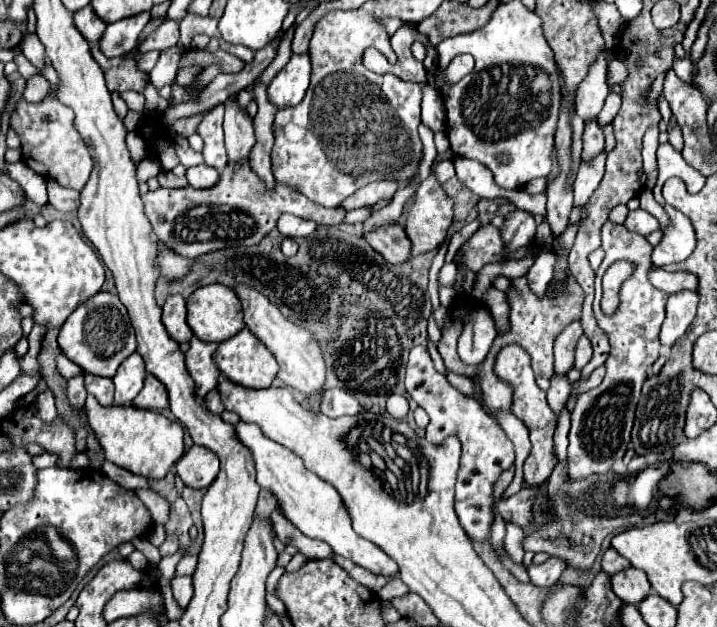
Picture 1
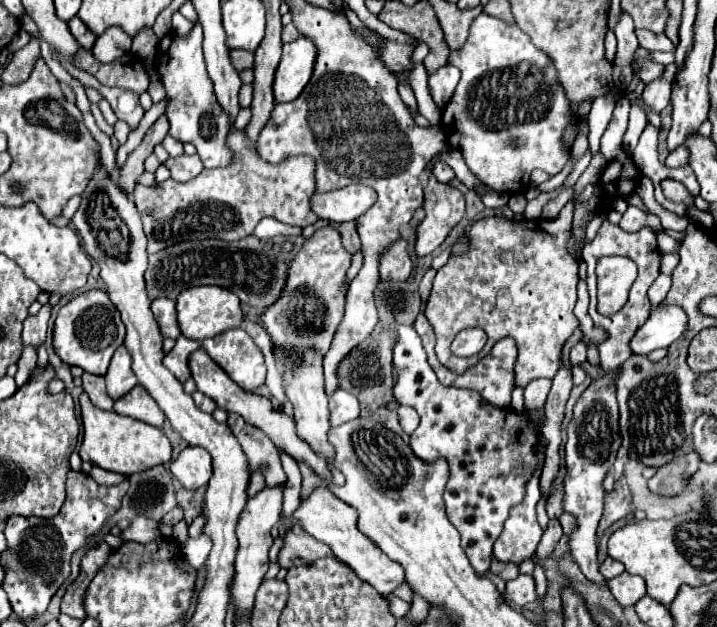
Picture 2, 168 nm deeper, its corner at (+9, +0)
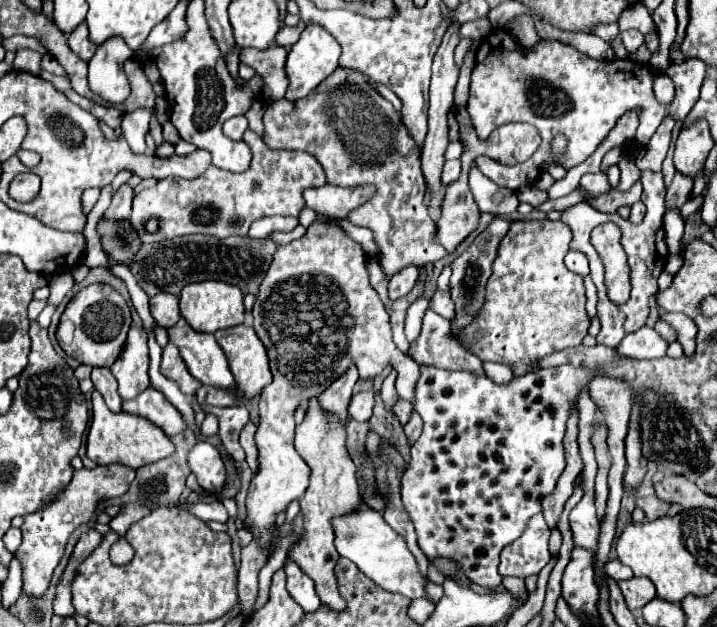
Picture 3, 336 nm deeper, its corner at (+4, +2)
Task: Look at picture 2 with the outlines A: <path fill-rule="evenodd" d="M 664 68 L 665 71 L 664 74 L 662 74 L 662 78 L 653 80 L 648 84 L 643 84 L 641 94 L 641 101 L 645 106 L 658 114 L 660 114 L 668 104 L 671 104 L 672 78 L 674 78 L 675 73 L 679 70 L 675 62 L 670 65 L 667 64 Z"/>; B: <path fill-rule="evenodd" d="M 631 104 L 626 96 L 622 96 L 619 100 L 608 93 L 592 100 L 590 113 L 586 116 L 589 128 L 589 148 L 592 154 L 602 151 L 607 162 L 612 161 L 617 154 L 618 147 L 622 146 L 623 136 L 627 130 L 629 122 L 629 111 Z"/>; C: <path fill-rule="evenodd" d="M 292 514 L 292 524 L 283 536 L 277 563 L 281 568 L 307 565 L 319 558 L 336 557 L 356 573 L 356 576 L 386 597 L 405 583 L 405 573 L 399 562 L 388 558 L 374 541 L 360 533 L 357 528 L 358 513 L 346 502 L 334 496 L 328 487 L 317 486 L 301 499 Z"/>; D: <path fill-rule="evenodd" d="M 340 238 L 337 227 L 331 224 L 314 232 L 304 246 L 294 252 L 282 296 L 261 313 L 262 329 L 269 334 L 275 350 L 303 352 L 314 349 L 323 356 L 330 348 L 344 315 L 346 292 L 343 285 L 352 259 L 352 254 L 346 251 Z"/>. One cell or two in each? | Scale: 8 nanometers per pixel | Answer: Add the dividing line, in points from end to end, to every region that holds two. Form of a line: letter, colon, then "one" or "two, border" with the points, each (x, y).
A: one
B: two, border (617, 100), (599, 140), (600, 150)
C: two, border (292, 523), (296, 522), (309, 535), (322, 541), (332, 552), (333, 556)
D: one

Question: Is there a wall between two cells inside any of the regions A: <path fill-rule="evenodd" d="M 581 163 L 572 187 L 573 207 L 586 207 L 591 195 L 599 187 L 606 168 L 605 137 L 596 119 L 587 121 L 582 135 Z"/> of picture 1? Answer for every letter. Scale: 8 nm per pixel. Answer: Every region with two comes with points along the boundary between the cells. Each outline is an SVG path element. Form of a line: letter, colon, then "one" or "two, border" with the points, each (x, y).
A: two, border (603, 153), (599, 153), (588, 164), (585, 162), (581, 163)

